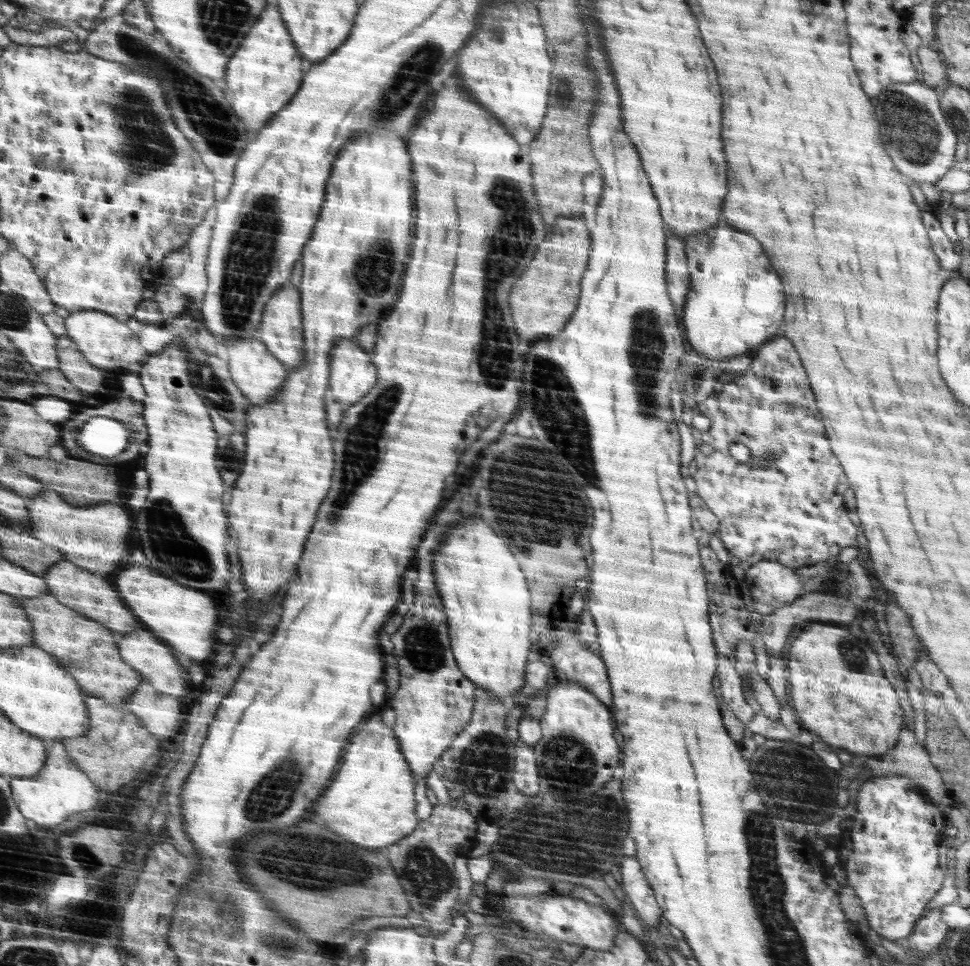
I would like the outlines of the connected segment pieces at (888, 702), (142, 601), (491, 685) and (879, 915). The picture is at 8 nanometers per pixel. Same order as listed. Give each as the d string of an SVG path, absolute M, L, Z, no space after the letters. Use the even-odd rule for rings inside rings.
M813 622L808 630L796 636L790 652L786 655L787 679L792 694L790 702L802 722L802 726L818 734L824 742L854 752L856 756L885 755L897 744L902 732L902 708L898 704L898 694L894 686L884 678L882 666L868 646L866 639L850 634L844 628L832 626L832 623Z
M135 562L120 572L116 586L137 617L140 616L158 636L176 646L176 650L190 654L198 662L216 654L216 620L220 624L220 608L212 596Z
M478 516L462 520L450 528L446 544L438 548L438 588L442 588L442 600L446 600L445 612L450 612L449 636L452 638L453 656L460 669L471 681L490 691L492 695L510 697L524 684L526 661L530 654L530 592L520 572L520 566L506 542Z
M894 775L894 776L878 776L872 777L868 779L866 782L860 785L860 790L856 796L856 806L857 812L854 815L854 823L853 828L850 831L844 832L844 834L849 838L849 843L843 843L838 850L840 850L839 856L840 864L842 868L846 870L847 882L854 889L854 892L860 898L860 902L864 907L866 918L868 920L868 925L874 932L880 937L887 938L888 940L896 942L898 939L906 939L909 938L910 935L913 934L914 924L920 922L918 918L920 918L920 914L922 914L922 910L924 910L924 906L932 900L932 896L942 888L942 884L944 884L944 872L942 872L942 868L940 868L940 862L938 862L938 858L940 858L940 854L938 854L938 848L940 848L940 844L942 844L942 840L946 838L944 836L944 828L946 828L946 817L945 813L940 811L934 804L928 804L916 790L914 790L914 782L912 782L911 778L904 775Z

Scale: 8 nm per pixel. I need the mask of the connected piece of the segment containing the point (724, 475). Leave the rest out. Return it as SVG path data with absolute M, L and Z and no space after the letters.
M780 335L763 344L751 356L752 363L743 374L725 384L722 392L712 394L698 404L698 412L710 418L712 426L708 432L691 428L692 434L698 448L708 444L714 452L710 456L696 452L694 456L698 468L693 476L697 495L718 517L718 536L731 556L750 565L771 560L786 567L802 568L836 556L846 546L858 544L858 528L848 522L848 510L842 506L842 494L848 490L848 477L833 452L832 441L816 408L804 362L793 341Z

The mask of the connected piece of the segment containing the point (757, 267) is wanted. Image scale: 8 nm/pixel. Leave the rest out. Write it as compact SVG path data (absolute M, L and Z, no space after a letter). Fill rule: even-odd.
M728 224L696 232L685 239L692 287L689 290L688 302L682 311L682 323L690 348L712 361L720 361L747 355L748 348L752 350L758 344L772 338L776 334L776 328L782 324L784 316L784 286L776 270L770 266L761 241L740 229L734 230Z

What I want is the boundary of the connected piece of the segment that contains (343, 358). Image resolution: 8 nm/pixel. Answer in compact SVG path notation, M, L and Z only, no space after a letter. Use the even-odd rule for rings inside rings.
M338 339L332 352L329 388L336 402L354 404L364 399L377 385L377 365L350 339Z

